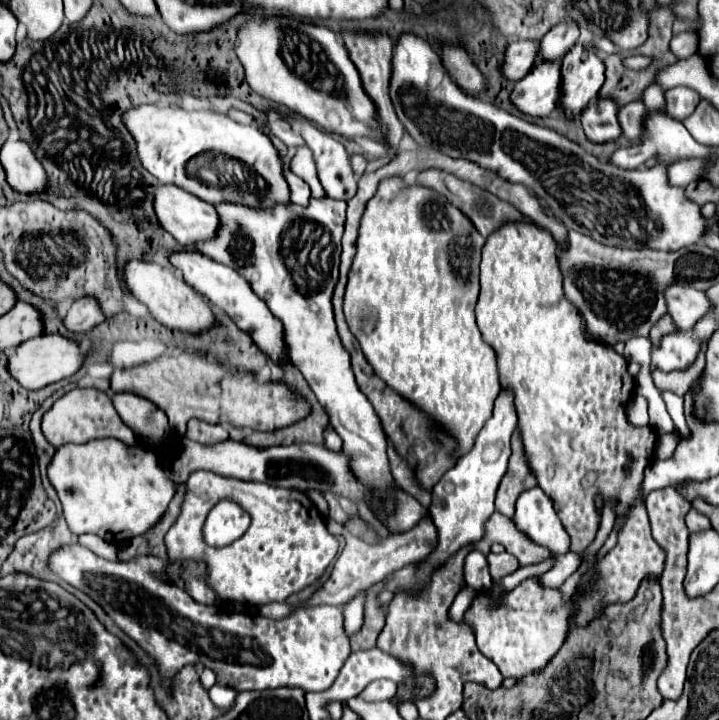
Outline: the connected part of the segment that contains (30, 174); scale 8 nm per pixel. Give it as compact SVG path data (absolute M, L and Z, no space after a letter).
M5 141L1 165L9 185L21 193L39 193L47 187L47 173L25 141Z

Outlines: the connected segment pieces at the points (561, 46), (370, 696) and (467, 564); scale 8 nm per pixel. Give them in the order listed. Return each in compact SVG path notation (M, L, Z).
M567 23L555 25L539 43L539 57L541 61L561 61L565 53L577 43L579 31L575 27L569 27Z
M381 679L381 681L369 683L369 685L359 693L359 697L361 697L363 701L371 701L371 703L373 703L373 701L387 701L387 699L391 699L395 693L397 693L397 683Z
M479 550L469 552L464 561L463 577L465 577L465 583L475 591L489 591L493 585L493 579L489 575L486 555Z

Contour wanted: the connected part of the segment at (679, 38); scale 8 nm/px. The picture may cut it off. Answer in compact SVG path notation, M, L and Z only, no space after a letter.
M693 31L677 33L671 39L671 51L675 53L677 59L687 59L689 55L693 55L697 51L697 43L699 43L699 37Z

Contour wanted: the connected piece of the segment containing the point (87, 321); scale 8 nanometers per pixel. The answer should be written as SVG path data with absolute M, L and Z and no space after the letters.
M93 297L77 299L71 305L69 313L65 315L65 327L75 333L89 331L91 327L95 327L103 321L105 321L105 313L101 313L101 307L97 305L97 301L93 301Z

